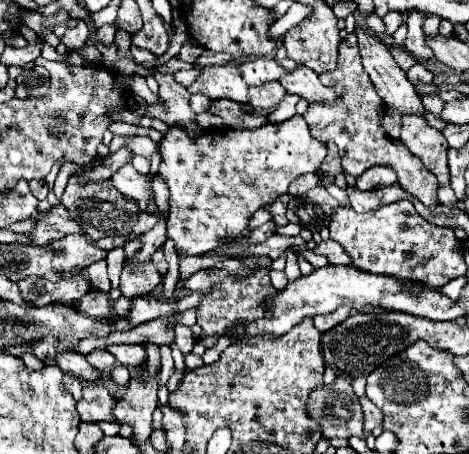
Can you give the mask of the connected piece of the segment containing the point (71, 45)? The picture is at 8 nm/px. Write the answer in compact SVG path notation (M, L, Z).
M76 19L76 27L68 29L62 37L62 43L72 51L72 49L78 49L78 47L84 47L86 45L86 37L88 37L88 25L84 19Z

